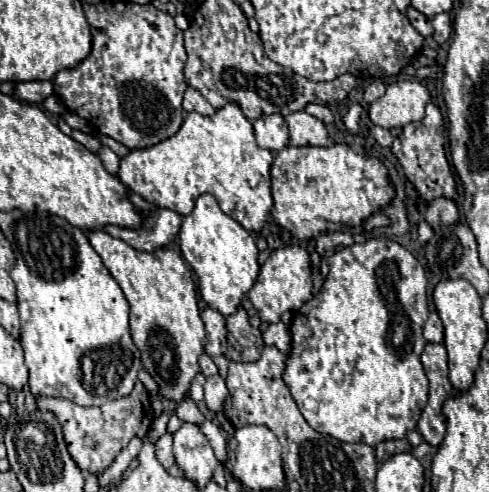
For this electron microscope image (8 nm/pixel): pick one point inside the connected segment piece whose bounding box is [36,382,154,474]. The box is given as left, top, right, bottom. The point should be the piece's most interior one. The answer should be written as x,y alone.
94,436

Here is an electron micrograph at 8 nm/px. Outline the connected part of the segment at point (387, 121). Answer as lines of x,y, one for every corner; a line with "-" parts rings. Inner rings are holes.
400,78
386,88
386,94
370,104
370,120
382,128
406,126
424,118
430,92
416,80

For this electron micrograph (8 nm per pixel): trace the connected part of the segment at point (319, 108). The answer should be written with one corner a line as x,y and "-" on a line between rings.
308,104
304,110
308,114
312,114
314,118
318,118
320,122
324,122
324,124
330,124
332,122
332,112
324,104

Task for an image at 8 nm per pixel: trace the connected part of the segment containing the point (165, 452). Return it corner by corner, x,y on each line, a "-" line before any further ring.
164,434
156,442
156,458
164,468
170,468
174,464
174,452
172,452
172,434

